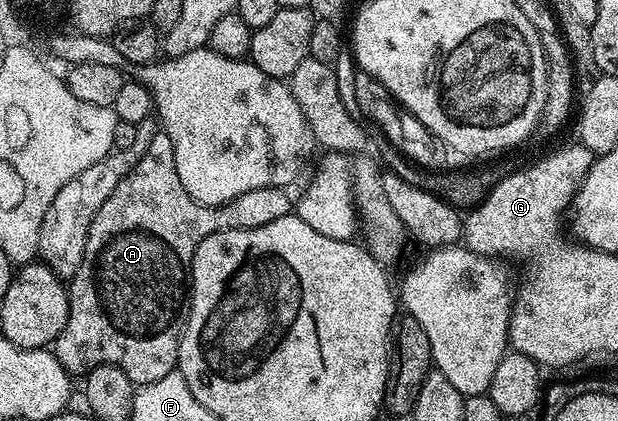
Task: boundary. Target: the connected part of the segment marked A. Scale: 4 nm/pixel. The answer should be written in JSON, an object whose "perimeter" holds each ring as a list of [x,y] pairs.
{"perimeter":[[[158,133],[133,172],[119,181],[115,193],[103,201],[99,213],[95,213],[95,221],[91,221],[83,261],[67,283],[67,325],[63,325],[63,333],[59,333],[55,344],[56,357],[65,370],[70,376],[84,377],[91,368],[110,363],[123,369],[134,385],[167,377],[167,373],[177,366],[195,249],[216,231],[255,229],[259,225],[271,225],[271,221],[279,221],[279,217],[287,217],[295,207],[294,200],[289,200],[289,193],[283,187],[268,187],[243,193],[243,197],[235,197],[221,207],[197,203],[187,189],[183,189],[179,173],[175,173],[175,149],[171,137]]]}

